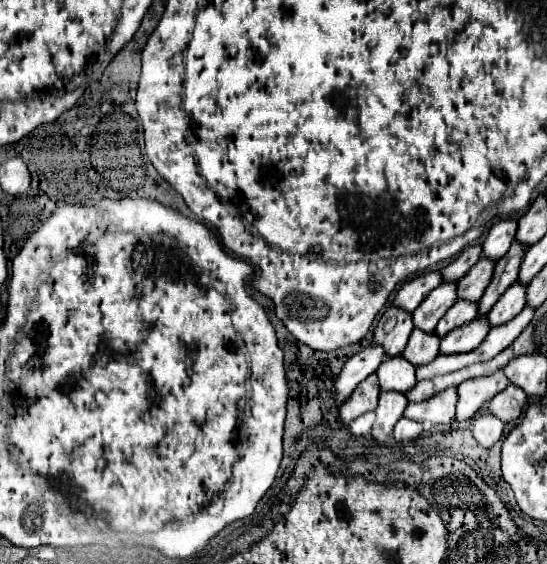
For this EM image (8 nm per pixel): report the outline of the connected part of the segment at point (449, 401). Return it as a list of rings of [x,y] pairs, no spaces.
[[[444,390],[444,394],[436,394],[428,402],[408,404],[404,416],[416,422],[432,422],[432,424],[452,424],[456,410],[456,390]]]

